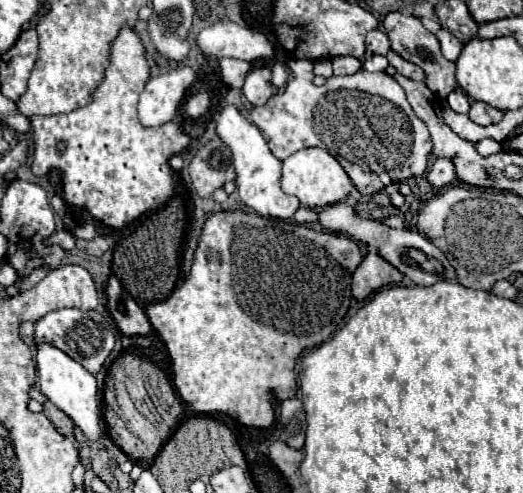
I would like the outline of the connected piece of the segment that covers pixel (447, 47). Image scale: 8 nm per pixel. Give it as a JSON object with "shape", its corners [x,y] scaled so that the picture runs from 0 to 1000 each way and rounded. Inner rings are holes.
{"shape":[[[841,57],[841,61],[834,65],[834,77],[837,77],[837,85],[845,89],[845,110],[849,110],[849,118],[872,122],[887,89],[883,89],[880,81],[872,81],[872,73],[864,73],[864,69],[860,69],[857,61],[849,61],[849,57]]]}

